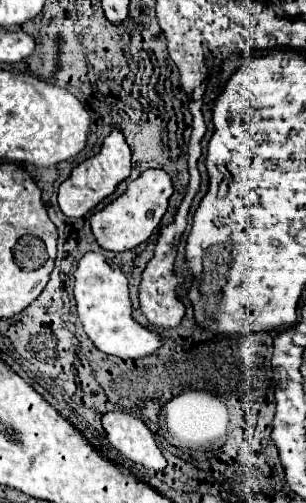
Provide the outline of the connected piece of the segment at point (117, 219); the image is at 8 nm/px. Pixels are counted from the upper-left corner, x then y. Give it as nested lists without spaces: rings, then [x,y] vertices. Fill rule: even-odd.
[[[155,168],[141,172],[141,176],[135,178],[117,200],[103,206],[99,212],[95,212],[89,218],[97,244],[103,246],[105,250],[123,252],[145,242],[151,236],[151,232],[157,228],[157,224],[161,222],[171,194],[173,194],[173,186],[167,172],[155,170]]]

